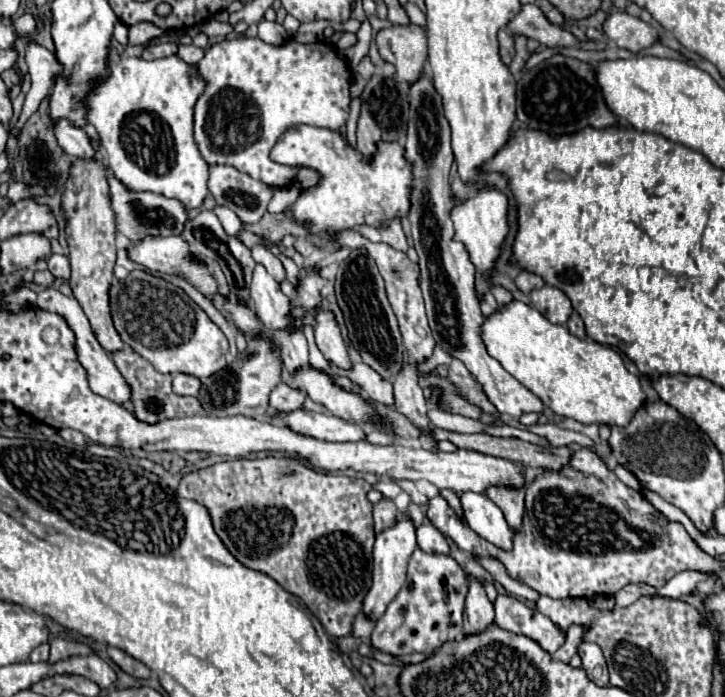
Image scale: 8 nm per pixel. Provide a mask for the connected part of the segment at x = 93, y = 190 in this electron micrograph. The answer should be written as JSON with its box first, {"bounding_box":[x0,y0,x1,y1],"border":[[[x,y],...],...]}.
{"bounding_box":[62,151,126,353],"border":[[[98,151],[94,161],[78,159],[70,171],[70,179],[64,189],[62,197],[62,207],[66,215],[66,239],[68,239],[68,249],[70,249],[70,287],[84,309],[92,331],[100,345],[104,347],[106,353],[116,353],[126,349],[122,343],[120,335],[116,333],[112,319],[110,319],[110,309],[108,309],[108,287],[114,277],[112,267],[116,261],[116,247],[114,247],[114,237],[116,237],[116,223],[114,223],[114,213],[110,211],[110,193],[108,193],[108,183],[106,183],[106,165],[102,161],[102,155]]]}

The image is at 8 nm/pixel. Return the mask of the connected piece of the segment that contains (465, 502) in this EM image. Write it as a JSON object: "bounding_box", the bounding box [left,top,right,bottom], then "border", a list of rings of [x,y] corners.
{"bounding_box":[458,491,512,549],"border":[[[466,491],[460,493],[458,497],[466,523],[480,537],[502,549],[512,547],[512,529],[506,527],[506,519],[502,519],[502,511],[484,493],[478,495],[474,491]]]}

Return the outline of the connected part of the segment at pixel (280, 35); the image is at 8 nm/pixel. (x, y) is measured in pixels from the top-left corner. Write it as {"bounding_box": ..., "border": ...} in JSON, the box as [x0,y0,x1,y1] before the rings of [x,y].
{"bounding_box":[258,21,290,45],"border":[[[270,21],[258,23],[258,37],[270,45],[286,43],[286,39],[290,39],[290,35],[286,33],[286,29],[280,23],[270,23]]]}

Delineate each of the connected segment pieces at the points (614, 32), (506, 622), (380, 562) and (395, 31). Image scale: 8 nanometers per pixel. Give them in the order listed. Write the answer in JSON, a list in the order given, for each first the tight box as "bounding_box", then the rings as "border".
[{"bounding_box":[604,13,660,53],"border":[[[612,13],[604,23],[604,33],[612,43],[630,53],[640,53],[660,39],[658,31],[650,23],[628,13]]]},{"bounding_box":[494,595,562,653],"border":[[[498,595],[494,601],[498,627],[514,633],[522,633],[538,641],[548,653],[554,653],[562,645],[562,633],[558,627],[540,611],[530,609],[524,601],[512,595]]]},{"bounding_box":[364,515,416,619],"border":[[[400,515],[400,517],[396,517],[396,523],[392,527],[388,527],[376,535],[374,571],[372,571],[374,581],[372,581],[372,587],[364,599],[364,613],[370,615],[370,619],[378,619],[378,615],[382,615],[382,611],[386,611],[390,599],[394,599],[394,595],[400,591],[402,583],[406,581],[406,565],[408,565],[412,551],[416,549],[414,531],[416,529],[412,525],[412,519],[406,515]]]},{"bounding_box":[376,25,428,83],"border":[[[392,25],[376,35],[384,61],[396,67],[398,83],[416,83],[422,77],[428,49],[426,33],[418,25]]]}]

